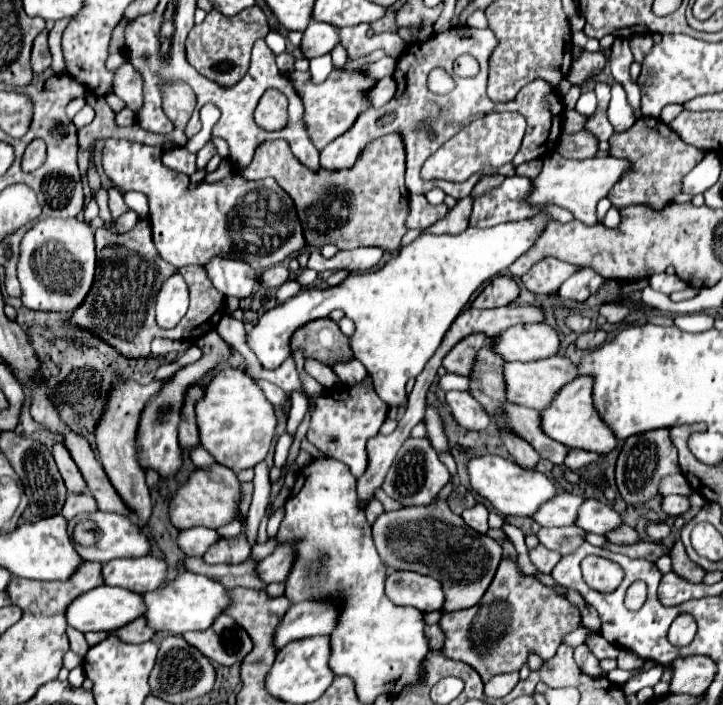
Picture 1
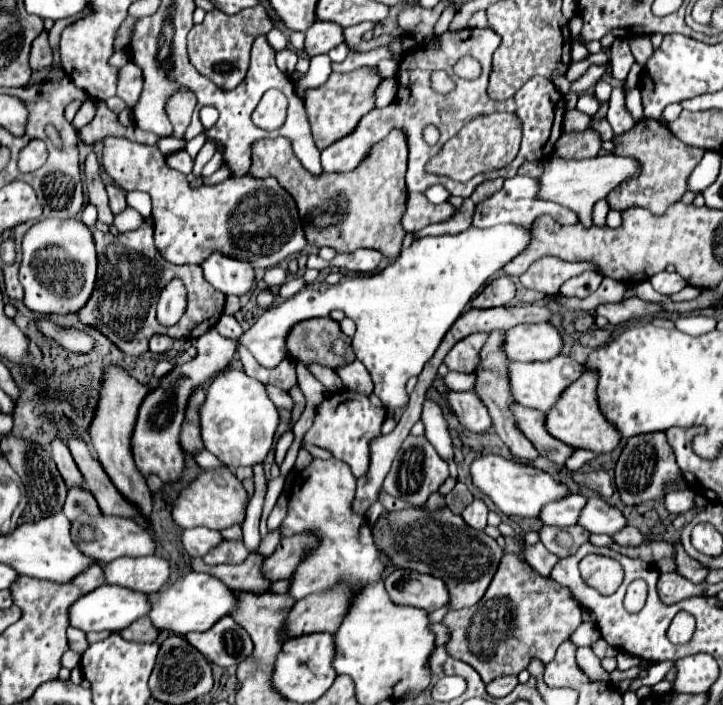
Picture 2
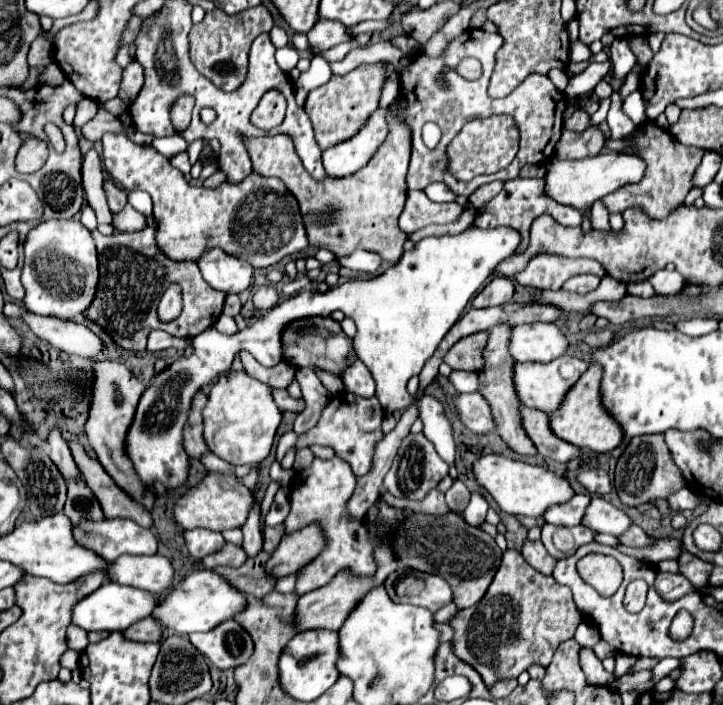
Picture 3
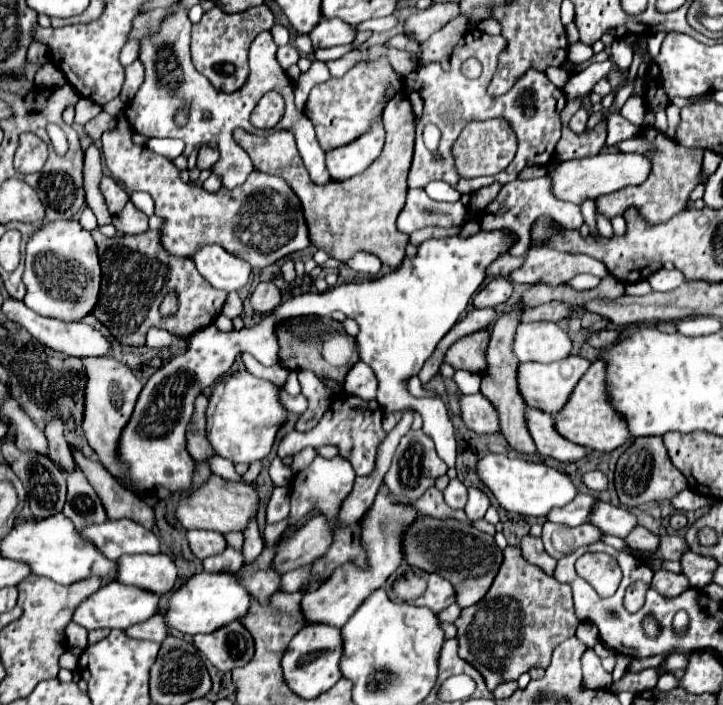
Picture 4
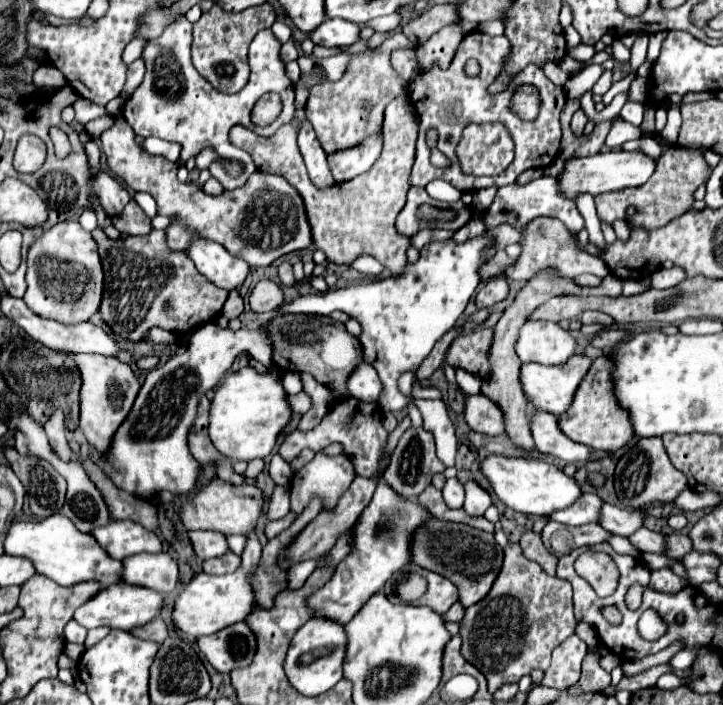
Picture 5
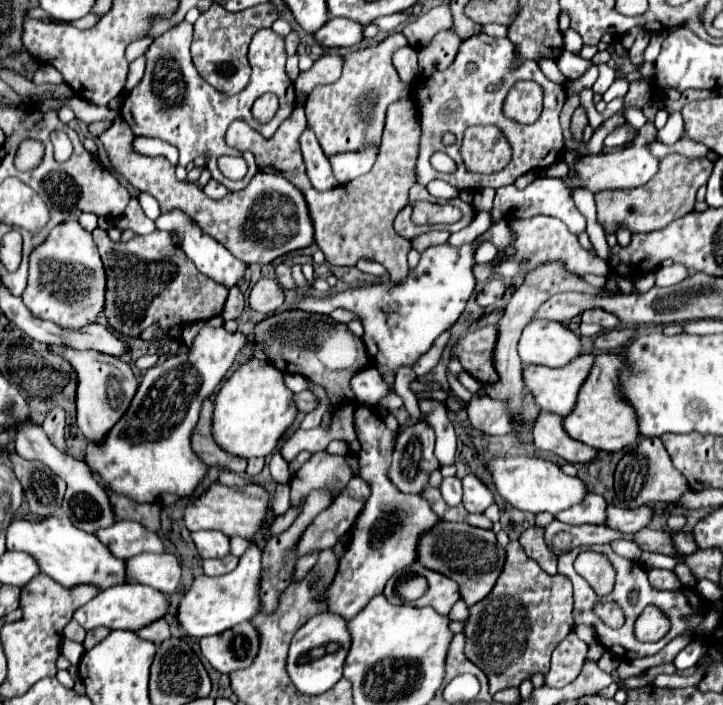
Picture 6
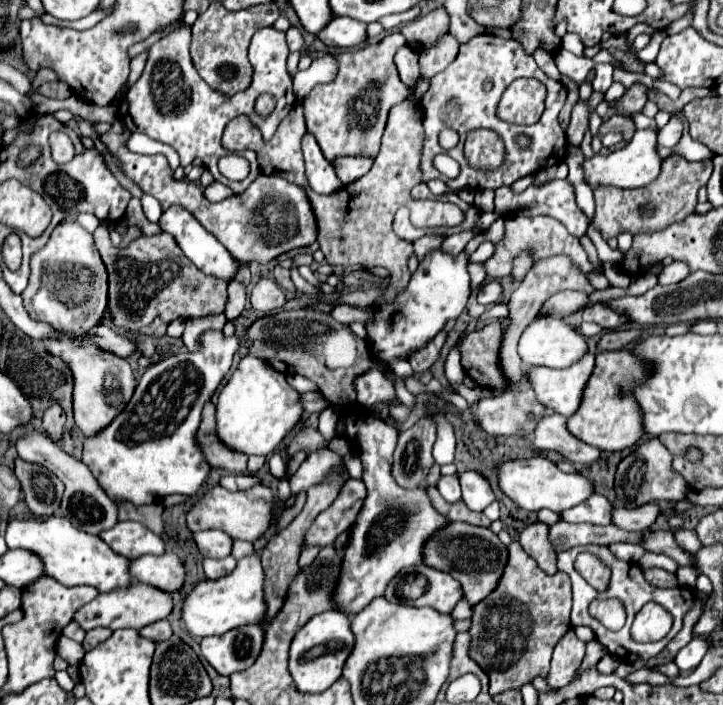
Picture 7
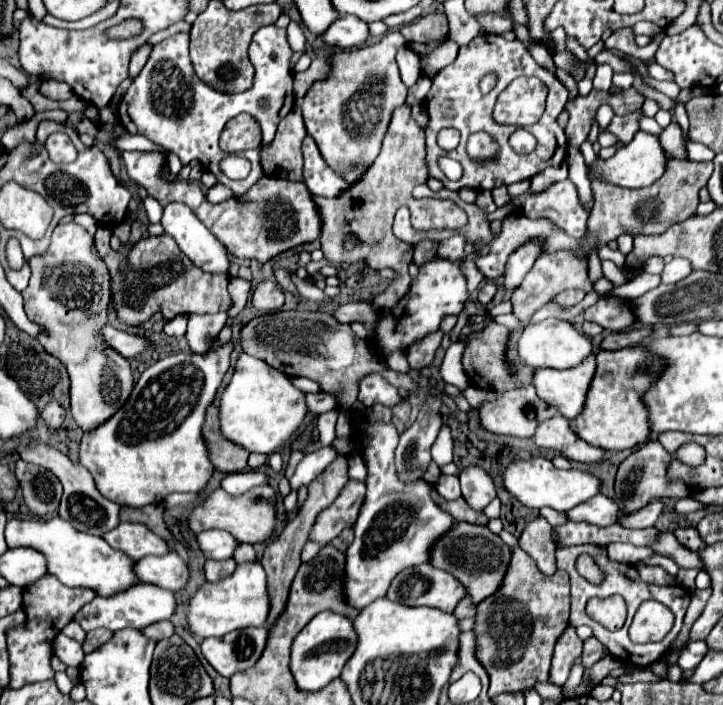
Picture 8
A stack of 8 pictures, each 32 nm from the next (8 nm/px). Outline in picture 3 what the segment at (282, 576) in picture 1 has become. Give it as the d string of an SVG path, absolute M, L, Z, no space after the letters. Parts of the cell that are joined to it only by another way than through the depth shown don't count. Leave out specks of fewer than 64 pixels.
M318 524L306 528L304 532L294 532L282 538L270 560L266 562L266 574L274 578L288 576L298 570L298 566L308 564L324 548L324 536Z

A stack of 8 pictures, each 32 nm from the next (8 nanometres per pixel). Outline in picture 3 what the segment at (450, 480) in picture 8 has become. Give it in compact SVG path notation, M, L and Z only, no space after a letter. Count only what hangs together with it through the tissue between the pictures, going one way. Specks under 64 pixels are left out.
M456 480L454 486L446 492L446 504L448 504L448 508L456 514L456 512L462 512L468 502L470 502L470 490L464 486L464 482Z

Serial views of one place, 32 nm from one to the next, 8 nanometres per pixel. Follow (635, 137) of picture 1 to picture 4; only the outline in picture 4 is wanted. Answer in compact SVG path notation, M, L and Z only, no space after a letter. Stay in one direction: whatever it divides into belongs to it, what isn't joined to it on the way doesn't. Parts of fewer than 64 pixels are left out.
M642 128L640 136L650 140L654 146L654 154L646 154L648 160L652 162L650 176L638 186L626 186L618 192L600 196L596 200L596 204L608 218L622 216L630 206L634 206L640 210L640 214L644 216L646 222L660 224L660 222L666 222L666 218L678 214L680 210L684 210L688 206L688 194L698 186L698 168L702 168L704 150L702 148L686 148L656 128Z

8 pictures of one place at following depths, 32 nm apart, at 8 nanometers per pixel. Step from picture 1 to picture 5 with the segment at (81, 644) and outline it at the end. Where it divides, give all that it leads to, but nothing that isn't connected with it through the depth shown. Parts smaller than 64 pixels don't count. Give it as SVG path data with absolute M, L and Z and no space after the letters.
M70 620L70 622L66 624L66 628L64 628L64 636L66 636L68 642L84 644L84 640L86 640L86 628L82 628L82 626L78 626L78 622Z

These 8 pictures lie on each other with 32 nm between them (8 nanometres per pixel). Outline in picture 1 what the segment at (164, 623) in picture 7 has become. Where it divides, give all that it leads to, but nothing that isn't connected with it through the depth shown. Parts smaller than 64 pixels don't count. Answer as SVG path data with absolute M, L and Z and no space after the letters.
M142 616L138 620L132 620L130 624L118 628L118 630L108 632L108 634L120 638L126 644L142 644L154 636L154 632L150 632L150 628L146 628L146 620L142 620Z

